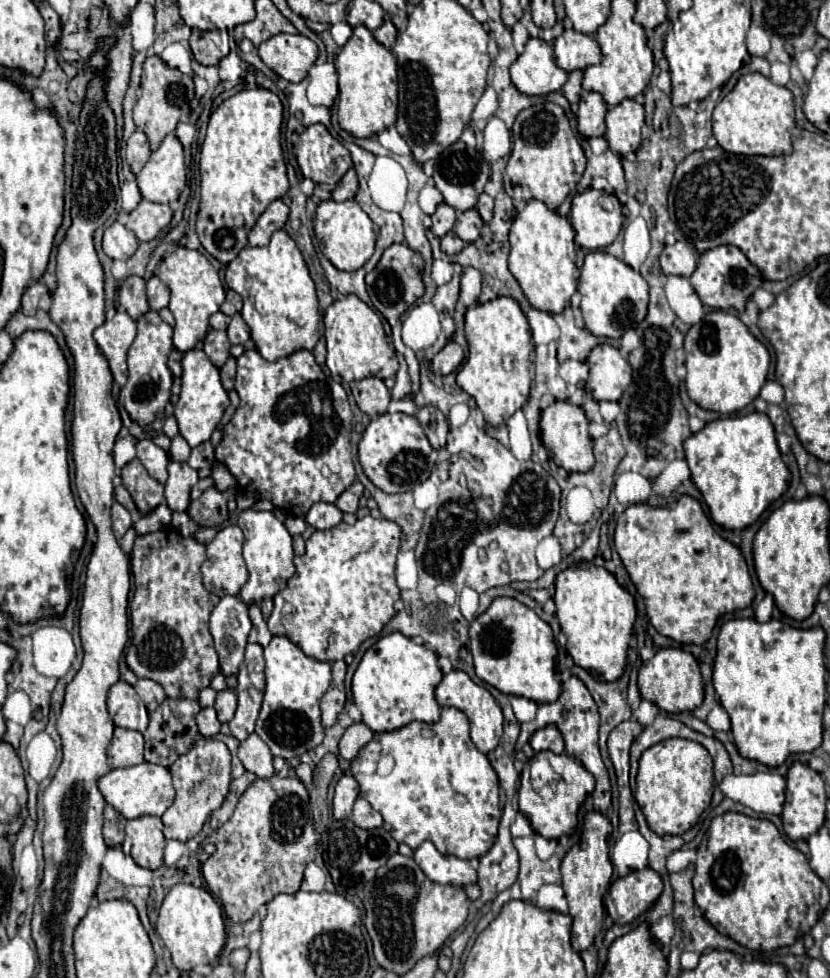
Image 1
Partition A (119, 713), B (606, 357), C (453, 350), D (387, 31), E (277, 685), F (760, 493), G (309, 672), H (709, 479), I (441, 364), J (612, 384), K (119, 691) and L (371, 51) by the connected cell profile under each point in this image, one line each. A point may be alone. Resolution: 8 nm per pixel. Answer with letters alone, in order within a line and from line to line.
A K
B J
C I
D
E G
F H
L

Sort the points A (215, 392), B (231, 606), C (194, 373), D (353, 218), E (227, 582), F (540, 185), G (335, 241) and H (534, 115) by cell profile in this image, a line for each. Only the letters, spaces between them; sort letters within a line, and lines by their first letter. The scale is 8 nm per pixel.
A C
B
D G
E
F H

